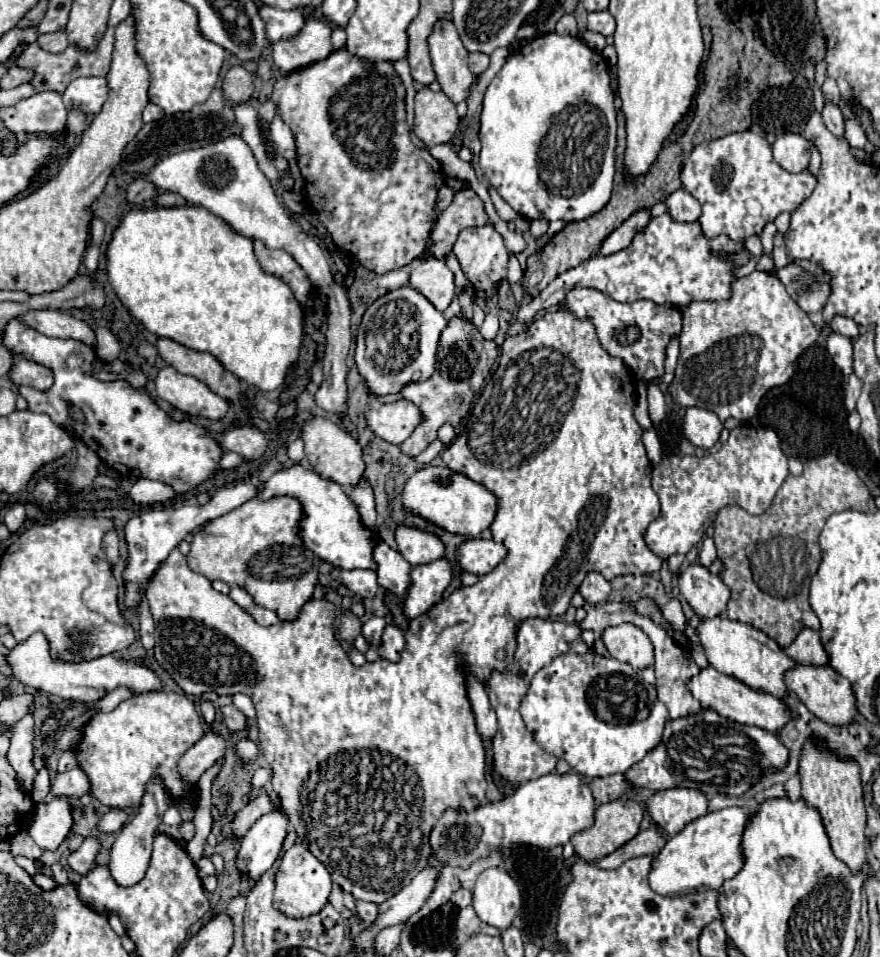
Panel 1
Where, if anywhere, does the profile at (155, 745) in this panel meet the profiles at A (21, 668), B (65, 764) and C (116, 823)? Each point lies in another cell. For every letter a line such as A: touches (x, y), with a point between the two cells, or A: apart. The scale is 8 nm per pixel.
A: touches (146, 692)
B: touches (76, 758)
C: touches (117, 808)

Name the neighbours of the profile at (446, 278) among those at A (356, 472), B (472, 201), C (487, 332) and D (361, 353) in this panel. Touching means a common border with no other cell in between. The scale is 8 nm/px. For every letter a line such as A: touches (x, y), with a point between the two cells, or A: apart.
A: apart
B: touches (436, 257)
C: apart
D: touches (426, 298)

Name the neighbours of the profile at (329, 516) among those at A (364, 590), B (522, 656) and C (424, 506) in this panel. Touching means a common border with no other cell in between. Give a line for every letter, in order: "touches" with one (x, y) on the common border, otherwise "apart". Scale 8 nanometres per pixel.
A: touches (354, 568)
B: apart
C: apart

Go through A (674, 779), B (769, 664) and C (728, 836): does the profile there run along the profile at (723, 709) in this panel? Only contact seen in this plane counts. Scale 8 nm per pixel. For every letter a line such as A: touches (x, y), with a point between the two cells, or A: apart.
A: touches (738, 722)
B: touches (744, 683)
C: apart

